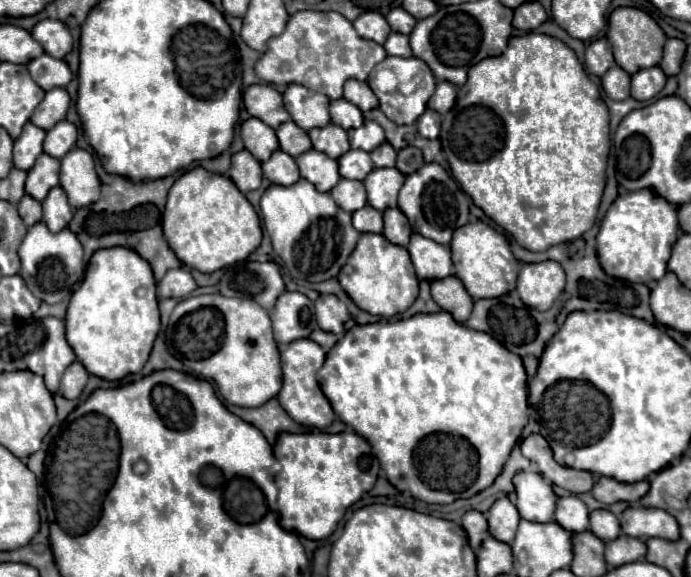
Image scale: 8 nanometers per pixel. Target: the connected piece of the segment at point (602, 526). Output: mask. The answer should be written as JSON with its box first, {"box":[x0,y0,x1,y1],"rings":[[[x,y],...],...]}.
{"box":[590,510,620,542],"rings":[[[592,510],[590,512],[590,530],[604,542],[618,538],[620,522],[610,510]]]}

